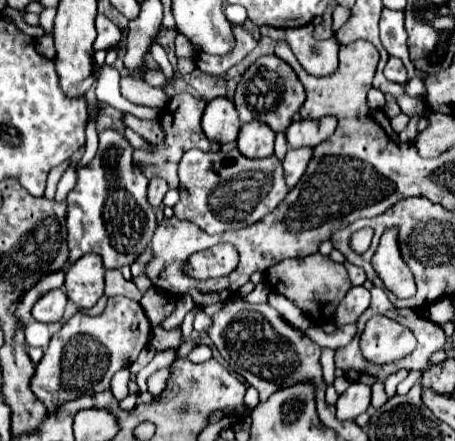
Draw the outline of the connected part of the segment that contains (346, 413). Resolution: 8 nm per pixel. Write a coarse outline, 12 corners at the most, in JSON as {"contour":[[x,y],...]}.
{"contour":[[352,383],[336,403],[340,421],[356,419],[370,405],[370,387]]}

